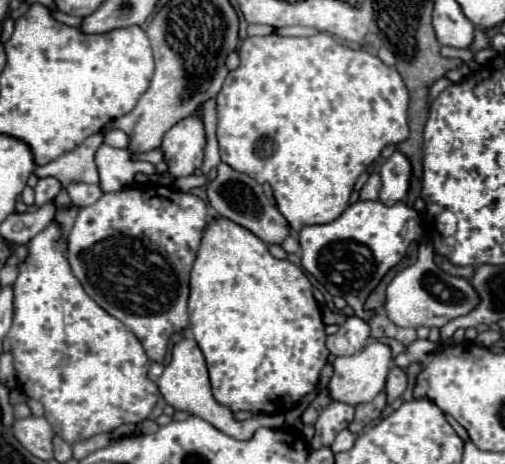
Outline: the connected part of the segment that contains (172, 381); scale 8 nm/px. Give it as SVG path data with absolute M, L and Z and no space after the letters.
M182 338L172 348L172 358L166 364L162 376L158 378L158 388L160 388L162 396L164 396L164 400L170 406L174 406L174 410L184 410L184 412L190 412L192 416L204 418L206 422L210 422L212 426L216 426L220 432L224 432L224 434L228 434L228 436L232 436L236 440L250 440L258 428L280 428L285 422L284 414L259 414L244 421L234 420L232 412L226 406L220 406L212 398L206 362L204 362L204 356L202 356L200 348L196 346L196 342L192 338Z

